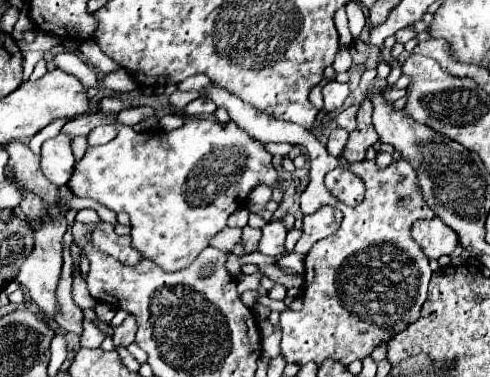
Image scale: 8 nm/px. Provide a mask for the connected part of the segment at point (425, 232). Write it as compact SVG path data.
M440 218L416 220L410 230L414 242L424 250L428 260L438 260L444 254L452 254L458 246L458 236Z

